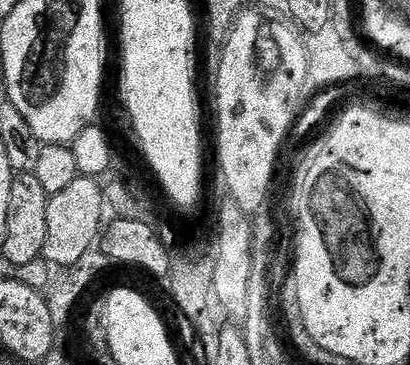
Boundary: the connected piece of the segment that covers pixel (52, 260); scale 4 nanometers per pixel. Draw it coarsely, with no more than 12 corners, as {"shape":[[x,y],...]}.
{"shape":[[104,189],[51,193],[41,260],[62,271],[99,244]]}

